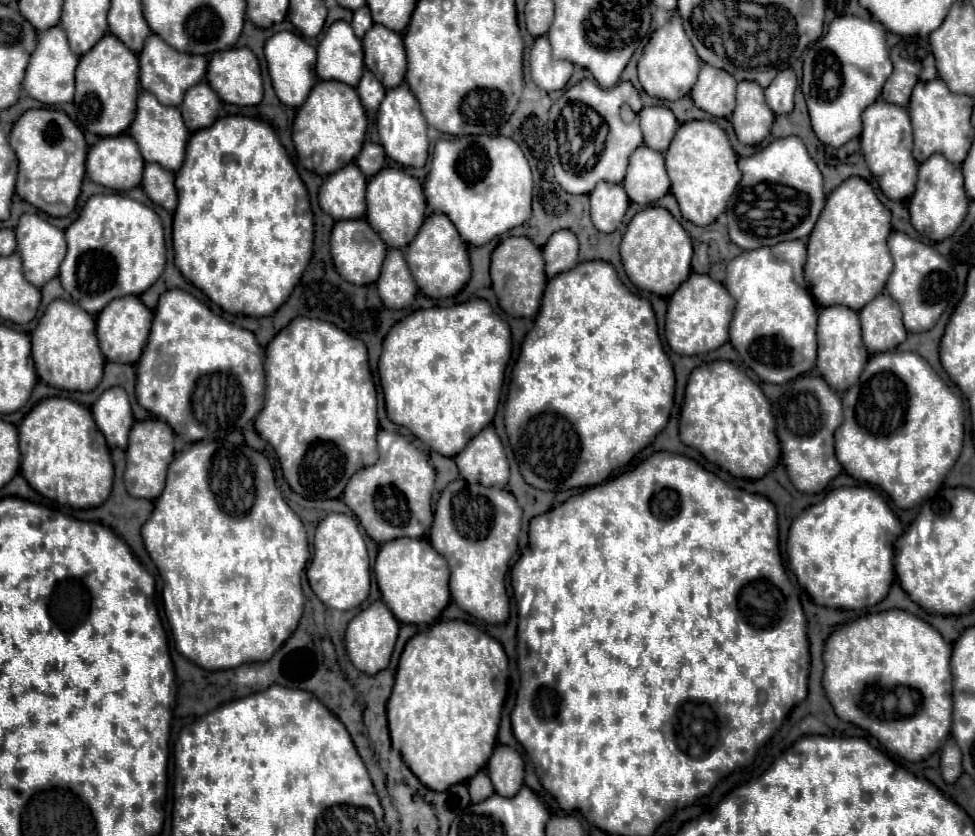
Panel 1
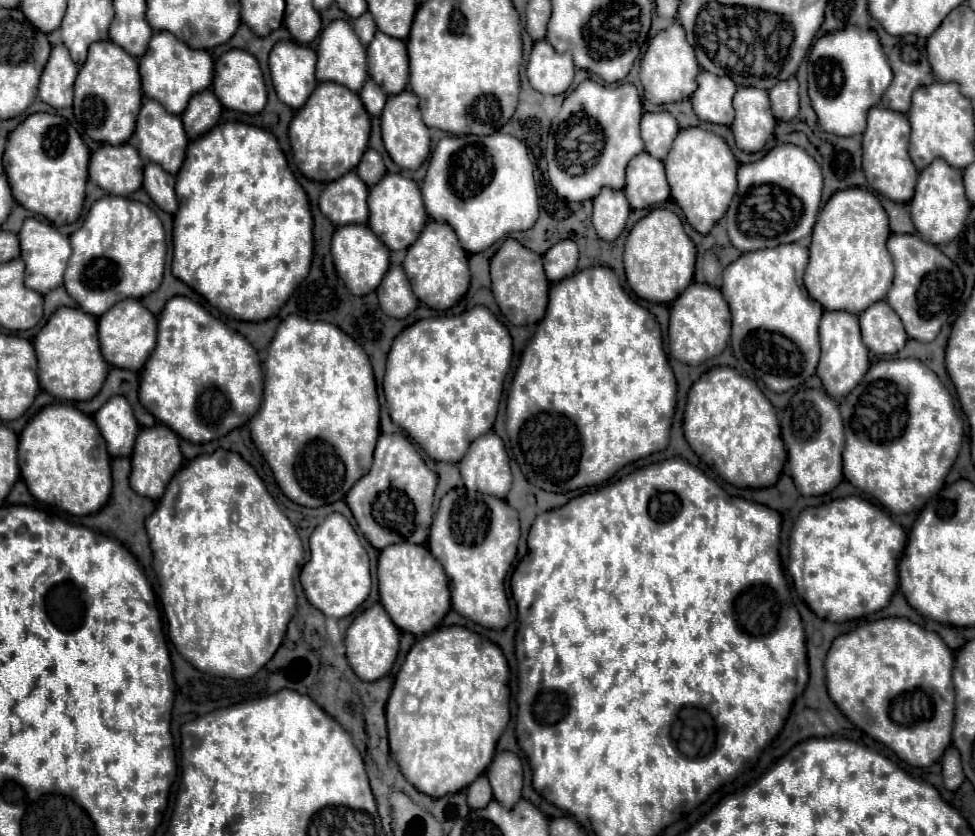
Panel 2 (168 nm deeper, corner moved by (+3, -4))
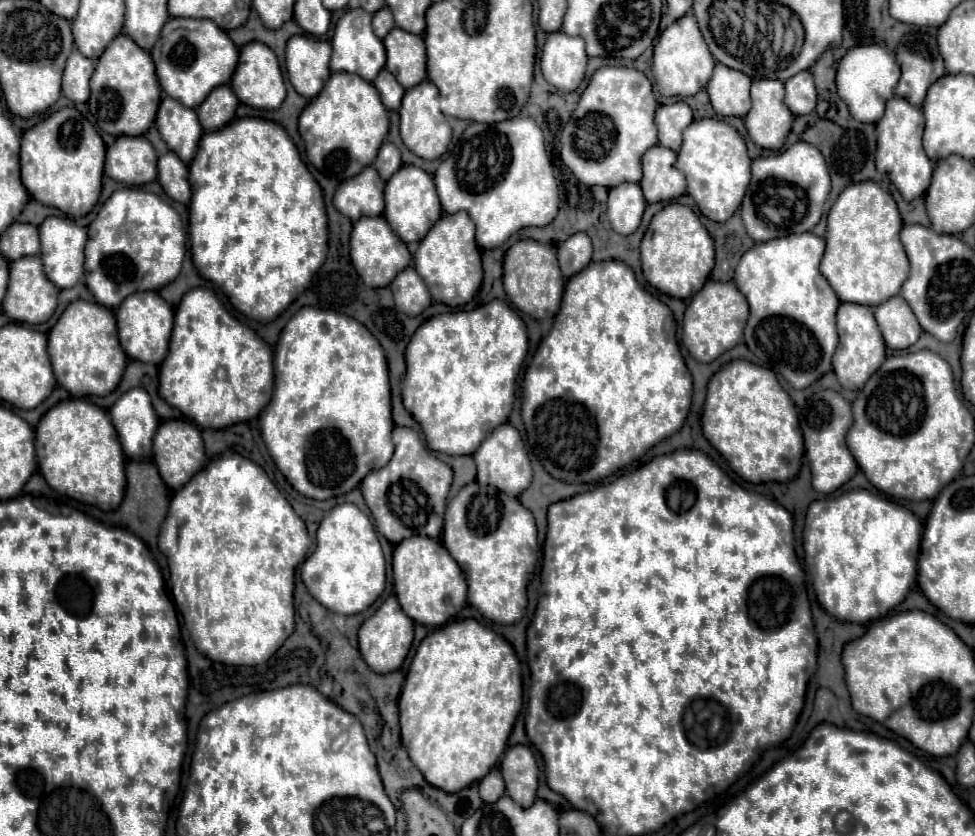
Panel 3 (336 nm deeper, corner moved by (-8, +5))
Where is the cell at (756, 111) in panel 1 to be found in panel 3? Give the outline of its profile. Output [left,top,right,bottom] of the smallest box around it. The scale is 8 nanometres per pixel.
[744,79,794,149]

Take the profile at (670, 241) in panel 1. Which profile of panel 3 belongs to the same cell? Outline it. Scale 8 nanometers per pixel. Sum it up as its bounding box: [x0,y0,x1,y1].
[640,203,714,299]

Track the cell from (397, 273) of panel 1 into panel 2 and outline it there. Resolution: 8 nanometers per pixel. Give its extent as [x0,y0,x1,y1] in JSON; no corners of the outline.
[377,266,419,318]

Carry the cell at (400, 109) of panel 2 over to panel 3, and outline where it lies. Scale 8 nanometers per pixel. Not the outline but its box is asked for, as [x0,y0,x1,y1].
[400,81,452,159]

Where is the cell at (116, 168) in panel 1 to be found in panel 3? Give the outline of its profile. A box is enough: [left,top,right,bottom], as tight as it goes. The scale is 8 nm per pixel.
[104,137,156,185]

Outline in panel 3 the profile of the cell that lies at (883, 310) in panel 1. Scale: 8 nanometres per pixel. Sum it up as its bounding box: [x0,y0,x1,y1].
[874,295,922,349]

